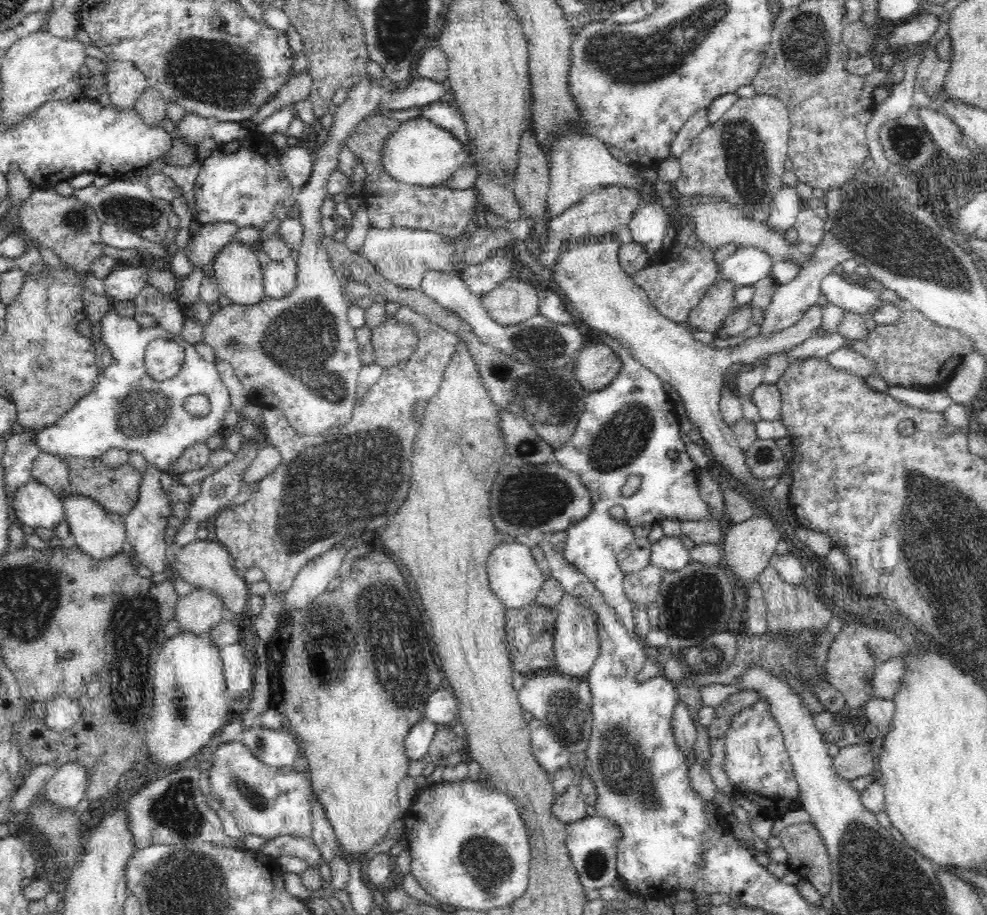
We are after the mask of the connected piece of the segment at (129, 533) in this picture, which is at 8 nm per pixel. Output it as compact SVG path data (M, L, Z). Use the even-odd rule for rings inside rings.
M148 462L147 469L142 474L140 491L137 504L132 511L124 516L124 526L127 541L132 545L132 553L136 554L136 561L152 573L166 571L166 545L169 541L165 539L169 517L173 514L173 503L168 499L166 492L160 484L162 470Z

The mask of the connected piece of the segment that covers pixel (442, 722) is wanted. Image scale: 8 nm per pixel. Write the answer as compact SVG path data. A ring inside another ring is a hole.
M446 685L428 694L424 716L438 726L451 728L459 722L456 695Z

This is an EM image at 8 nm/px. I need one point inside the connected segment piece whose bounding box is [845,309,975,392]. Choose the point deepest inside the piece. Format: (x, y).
(916, 353)

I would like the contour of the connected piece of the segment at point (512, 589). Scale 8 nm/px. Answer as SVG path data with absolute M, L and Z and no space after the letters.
M520 542L497 543L486 556L485 573L489 578L492 592L504 603L506 608L514 610L532 605L545 581L532 557L531 549Z

